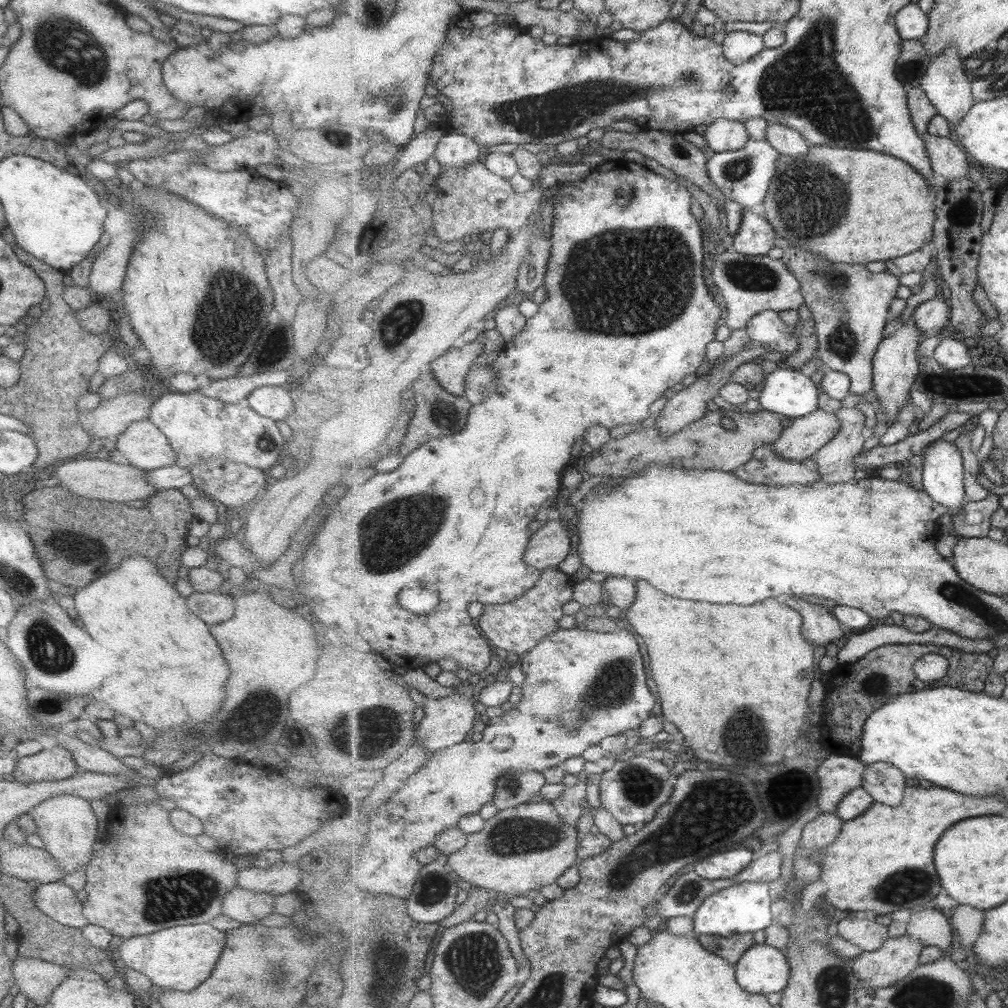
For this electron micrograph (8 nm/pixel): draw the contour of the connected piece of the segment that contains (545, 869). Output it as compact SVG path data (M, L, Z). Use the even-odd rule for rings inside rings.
M553 802L524 803L516 808L499 811L496 816L485 821L481 831L469 834L467 846L448 856L447 861L463 880L491 891L498 891L501 897L511 899L526 896L530 890L540 890L562 878L580 861L578 850L581 849L582 837L576 825L562 821L562 815Z

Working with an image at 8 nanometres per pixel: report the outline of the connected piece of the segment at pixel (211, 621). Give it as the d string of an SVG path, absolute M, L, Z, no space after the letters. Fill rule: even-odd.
M195 592L187 598L188 608L205 624L214 625L229 620L235 614L236 592Z

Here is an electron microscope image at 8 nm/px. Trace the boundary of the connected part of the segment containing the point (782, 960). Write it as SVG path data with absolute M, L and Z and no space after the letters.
M766 943L753 946L737 965L739 982L752 994L785 992L792 973L789 955Z

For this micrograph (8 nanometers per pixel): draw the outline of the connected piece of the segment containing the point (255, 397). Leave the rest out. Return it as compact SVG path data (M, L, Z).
M284 386L258 387L248 395L248 404L252 410L272 420L291 420L294 400Z

